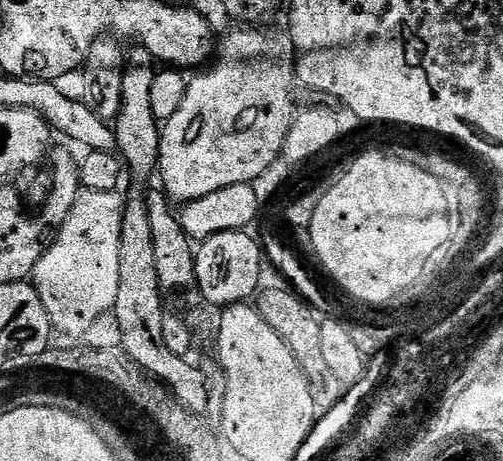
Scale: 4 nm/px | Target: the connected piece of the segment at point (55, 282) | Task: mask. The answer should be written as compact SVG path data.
M82 189L50 246L41 255L30 276L32 286L41 297L41 304L50 317L53 328L70 334L74 339L83 338L98 317L113 310L120 285L120 227L123 225L125 200L118 191L96 193Z

